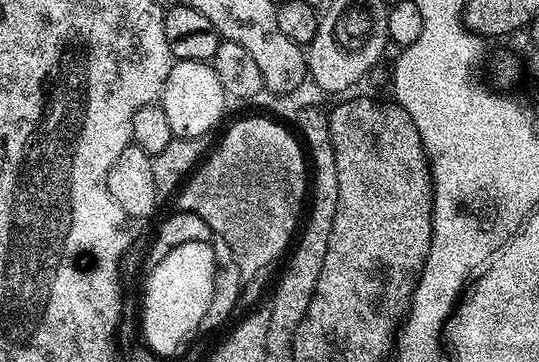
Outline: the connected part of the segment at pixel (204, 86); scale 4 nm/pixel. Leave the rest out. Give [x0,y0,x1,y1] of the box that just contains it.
[160,60,228,138]

